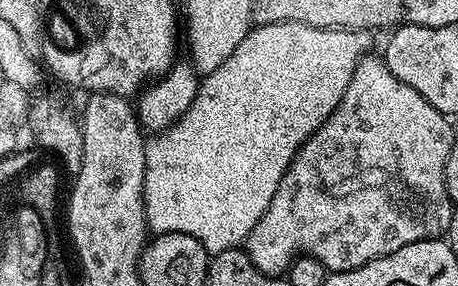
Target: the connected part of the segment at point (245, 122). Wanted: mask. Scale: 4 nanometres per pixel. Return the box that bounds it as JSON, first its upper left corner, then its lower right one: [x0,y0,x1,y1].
[143,23,372,255]

